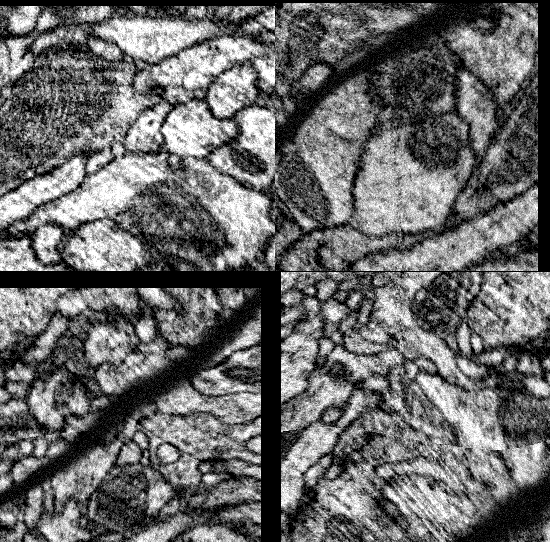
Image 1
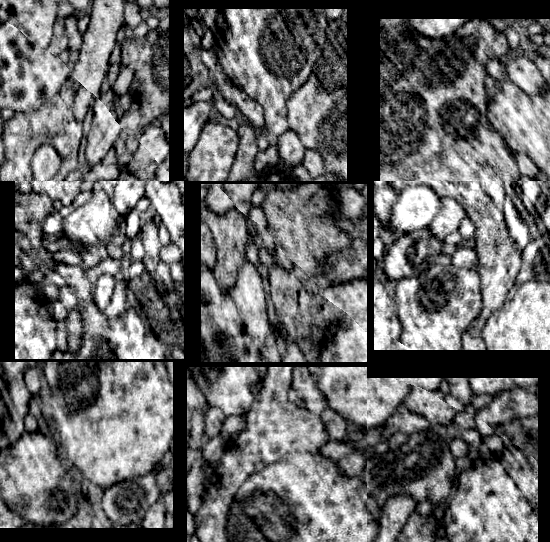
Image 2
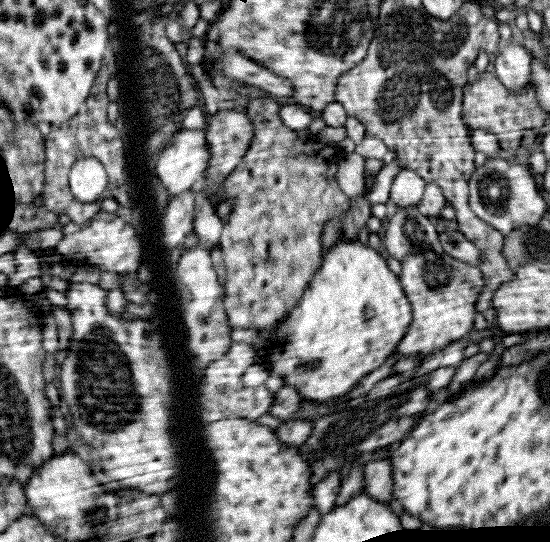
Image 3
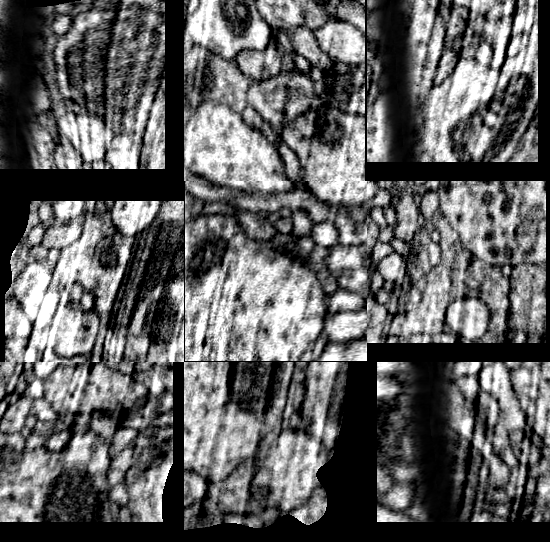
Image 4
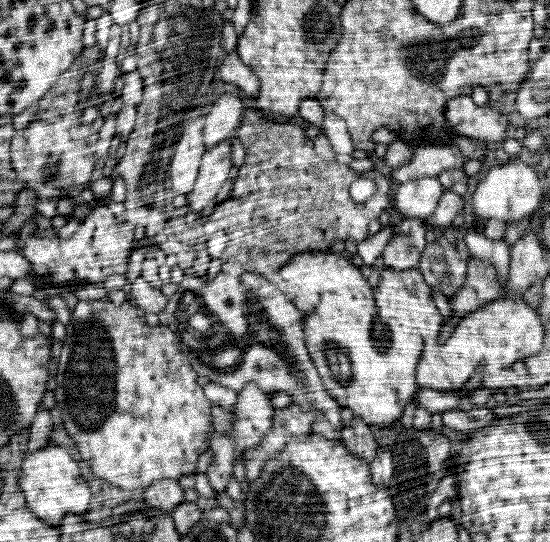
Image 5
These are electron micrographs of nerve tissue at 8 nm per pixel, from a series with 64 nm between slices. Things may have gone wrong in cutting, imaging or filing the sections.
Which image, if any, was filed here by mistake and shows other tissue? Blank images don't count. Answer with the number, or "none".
1

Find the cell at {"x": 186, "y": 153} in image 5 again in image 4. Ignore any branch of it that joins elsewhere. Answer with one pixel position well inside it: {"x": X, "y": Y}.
{"x": 124, "y": 156}

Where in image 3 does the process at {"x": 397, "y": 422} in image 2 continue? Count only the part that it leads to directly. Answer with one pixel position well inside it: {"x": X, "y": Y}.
{"x": 408, "y": 366}

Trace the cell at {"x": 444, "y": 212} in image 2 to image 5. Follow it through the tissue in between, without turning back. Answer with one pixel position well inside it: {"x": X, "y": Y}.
{"x": 450, "y": 204}

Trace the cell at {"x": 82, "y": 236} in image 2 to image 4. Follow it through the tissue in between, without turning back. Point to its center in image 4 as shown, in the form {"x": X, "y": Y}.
{"x": 79, "y": 389}

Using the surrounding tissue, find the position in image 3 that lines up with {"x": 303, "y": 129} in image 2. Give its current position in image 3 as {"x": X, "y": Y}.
{"x": 349, "y": 106}

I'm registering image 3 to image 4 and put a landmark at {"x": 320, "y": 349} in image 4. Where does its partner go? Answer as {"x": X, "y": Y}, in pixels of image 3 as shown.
{"x": 387, "y": 498}

